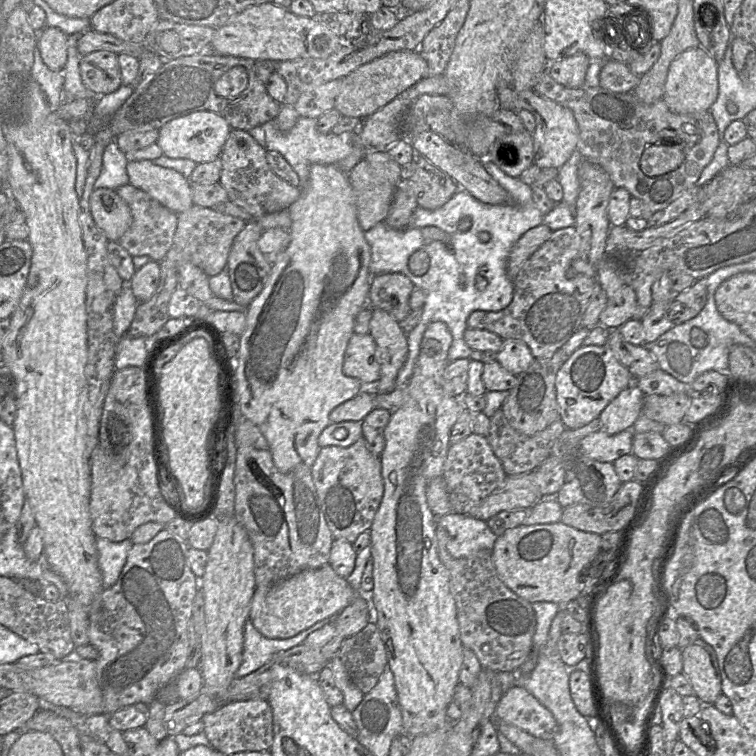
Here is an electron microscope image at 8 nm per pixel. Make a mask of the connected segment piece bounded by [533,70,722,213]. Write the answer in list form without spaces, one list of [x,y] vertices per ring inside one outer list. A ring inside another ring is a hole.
[[[547,70],[538,77],[533,90],[543,98],[552,100],[572,111],[579,133],[576,150],[580,152],[584,159],[600,165],[610,176],[615,188],[626,189],[632,197],[646,203],[653,213],[666,208],[685,190],[696,184],[722,140],[716,122],[709,110],[702,113],[679,114],[672,111],[663,99],[648,104],[640,101],[633,92],[616,93],[600,86],[566,88],[557,83]],[[660,144],[682,145],[685,155],[684,161],[671,172],[657,177],[648,177],[640,169],[642,153],[651,145]]]

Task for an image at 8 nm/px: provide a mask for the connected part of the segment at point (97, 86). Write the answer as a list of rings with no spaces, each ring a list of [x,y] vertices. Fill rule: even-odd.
[[[95,51],[83,56],[80,74],[83,84],[96,95],[112,93],[123,85],[118,55],[111,51]]]

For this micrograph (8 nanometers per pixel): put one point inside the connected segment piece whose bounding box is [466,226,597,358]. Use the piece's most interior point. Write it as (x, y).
(547, 309)

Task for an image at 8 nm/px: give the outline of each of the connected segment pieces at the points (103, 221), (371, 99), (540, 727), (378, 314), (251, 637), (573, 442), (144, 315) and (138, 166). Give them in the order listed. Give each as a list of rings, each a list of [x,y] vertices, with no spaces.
[[[108,188],[93,190],[89,198],[93,220],[108,241],[118,242],[132,224],[127,203]]]
[[[416,51],[390,52],[361,65],[342,78],[340,92],[335,99],[334,109],[342,117],[367,118],[395,99],[404,90],[427,77],[426,61]]]
[[[513,686],[503,694],[496,707],[494,720],[514,725],[544,740],[553,740],[558,731],[552,713],[522,686]]]
[[[371,309],[369,334],[374,339],[380,364],[380,378],[368,386],[373,395],[394,390],[399,370],[407,358],[407,334],[386,311]]]
[[[335,617],[323,619],[297,635],[286,639],[272,639],[261,635],[250,619],[244,625],[244,643],[242,662],[235,673],[236,678],[244,677],[266,664],[270,658],[280,651],[286,651],[301,644],[315,630],[333,622]]]
[[[599,418],[592,420],[580,429],[566,428],[551,447],[550,457],[558,459],[565,469],[564,484],[555,495],[557,502],[562,508],[574,504],[606,506],[612,501],[622,485],[613,463],[592,460],[582,452],[580,447],[581,440],[599,430],[601,430]]]
[[[166,257],[160,261],[160,283],[156,293],[147,302],[139,303],[134,319],[127,331],[131,337],[151,337],[168,321],[168,304],[178,287],[174,263]]]
[[[130,160],[126,171],[129,184],[145,191],[172,212],[179,214],[193,205],[190,180],[174,169],[158,166],[150,160]]]

